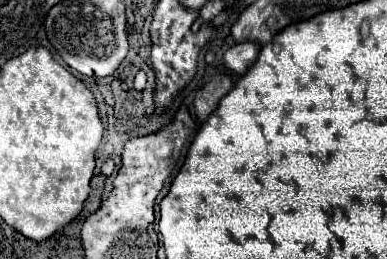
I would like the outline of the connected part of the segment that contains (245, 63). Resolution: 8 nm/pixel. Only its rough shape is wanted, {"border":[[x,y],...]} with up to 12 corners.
{"border":[[262,43],[234,45],[224,53],[224,67],[234,77],[256,61]]}

